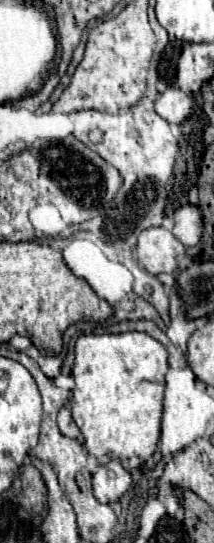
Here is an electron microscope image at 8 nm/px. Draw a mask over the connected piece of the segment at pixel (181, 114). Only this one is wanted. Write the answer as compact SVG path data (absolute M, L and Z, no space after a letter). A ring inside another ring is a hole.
M168 87L158 95L154 109L168 123L182 123L192 111L192 99L182 89Z

